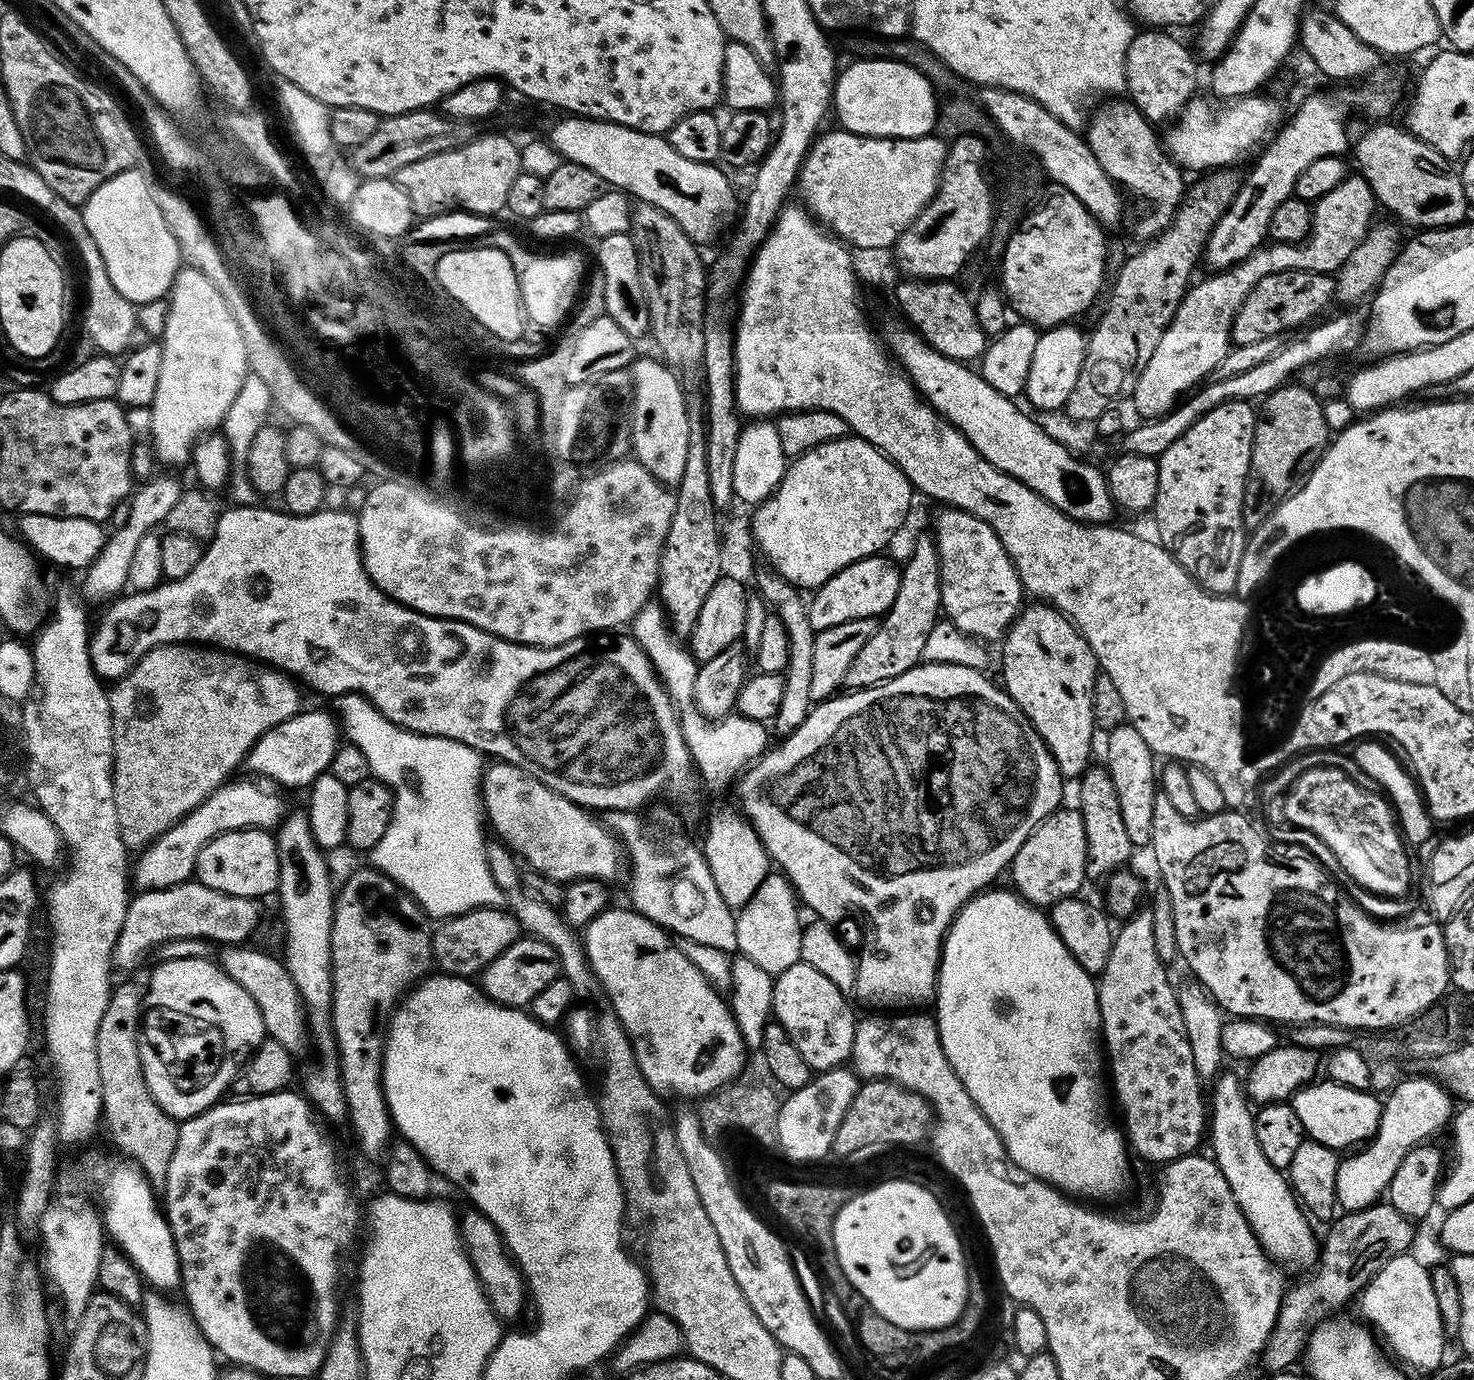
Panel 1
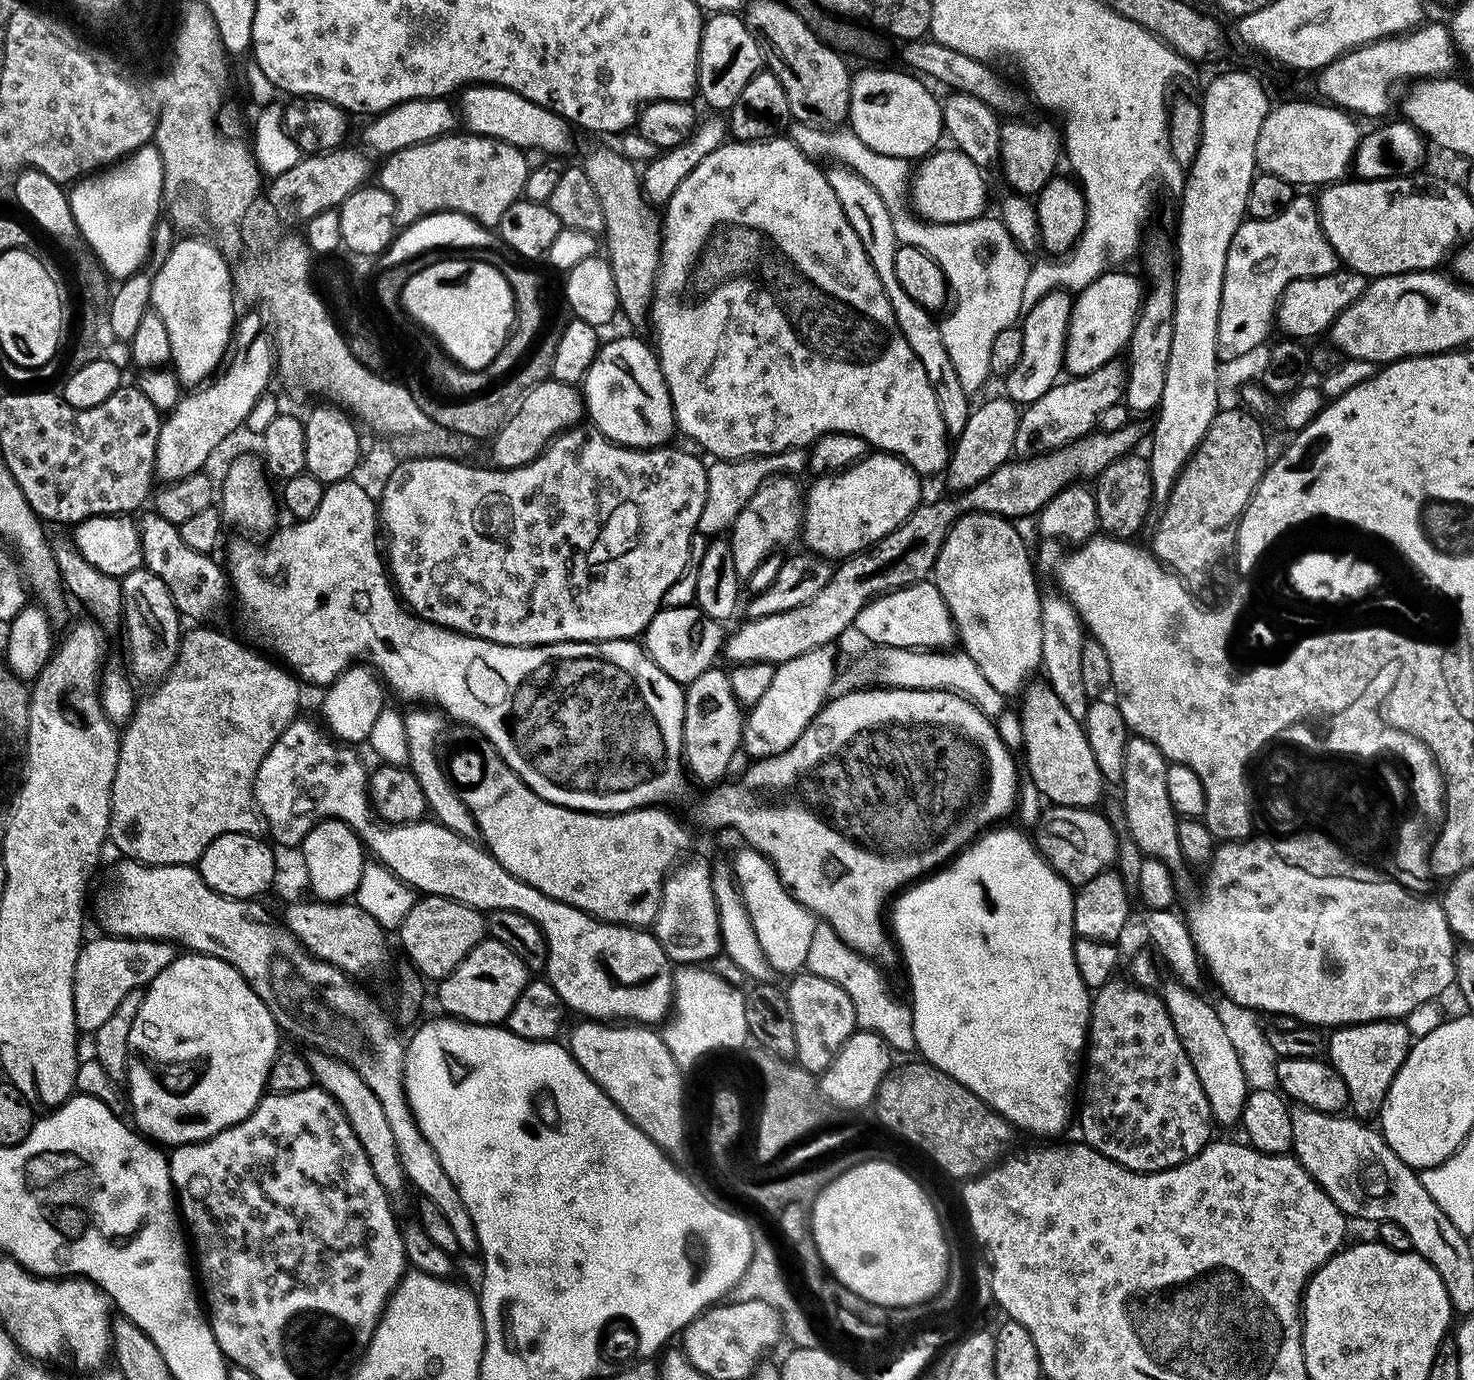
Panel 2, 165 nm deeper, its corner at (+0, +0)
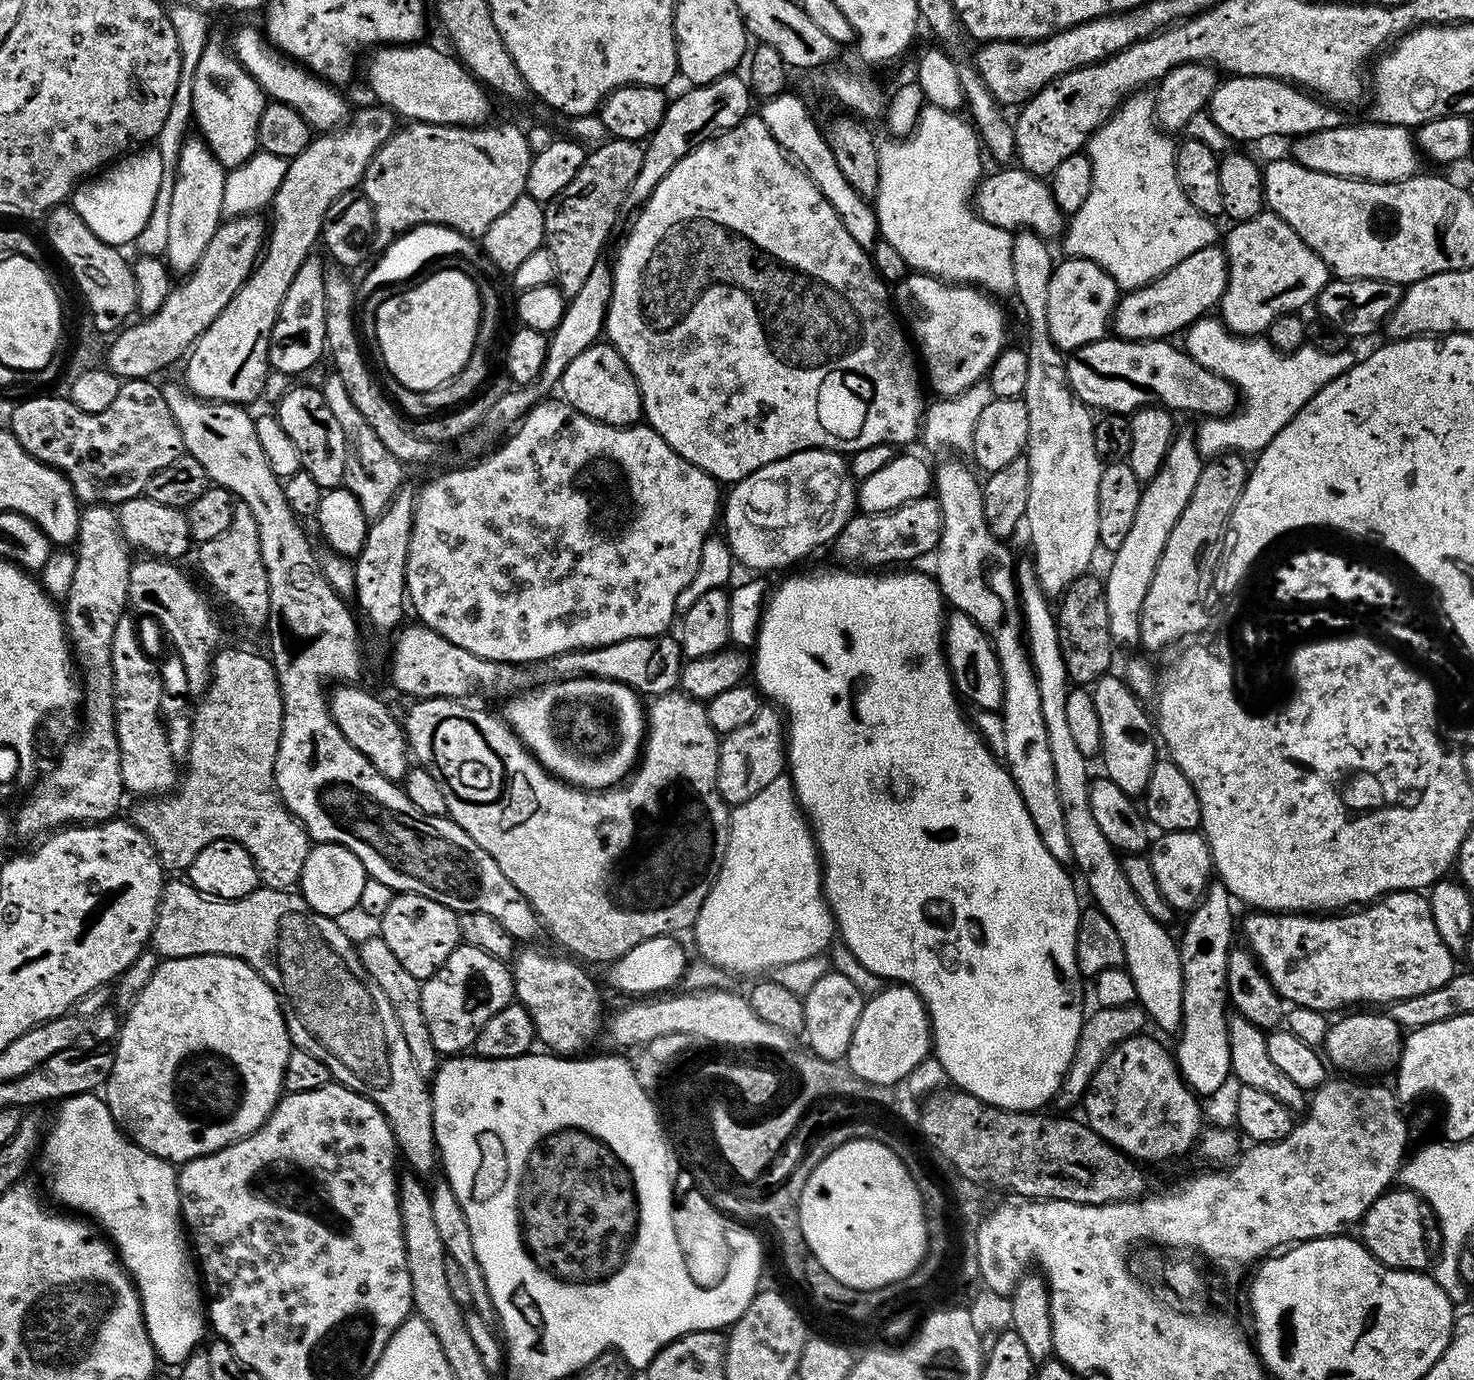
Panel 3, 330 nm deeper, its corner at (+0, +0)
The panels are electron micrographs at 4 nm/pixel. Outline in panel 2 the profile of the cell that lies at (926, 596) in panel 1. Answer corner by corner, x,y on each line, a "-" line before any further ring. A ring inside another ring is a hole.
1004,396
985,399
983,403
969,413
967,424
957,435
958,442
955,441
946,466
946,484
953,493
972,488
1013,455
1020,413
1017,405

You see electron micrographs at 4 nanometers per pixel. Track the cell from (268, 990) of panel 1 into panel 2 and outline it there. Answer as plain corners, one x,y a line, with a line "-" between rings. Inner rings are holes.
312,1050
306,1057
315,1087
321,1088
330,1094
330,1098
334,1098
334,1102
338,1102
350,1122
350,1130
354,1130
358,1142
362,1142
362,1150
366,1150
366,1158
370,1158
370,1170
374,1170
374,1178
378,1178
384,1191
389,1194
402,1191
406,1188
406,1181
402,1162
398,1158
398,1142
394,1142
394,1130
390,1130
390,1121
382,1111
374,1090
362,1082
362,1078
349,1064
342,1063
334,1056

